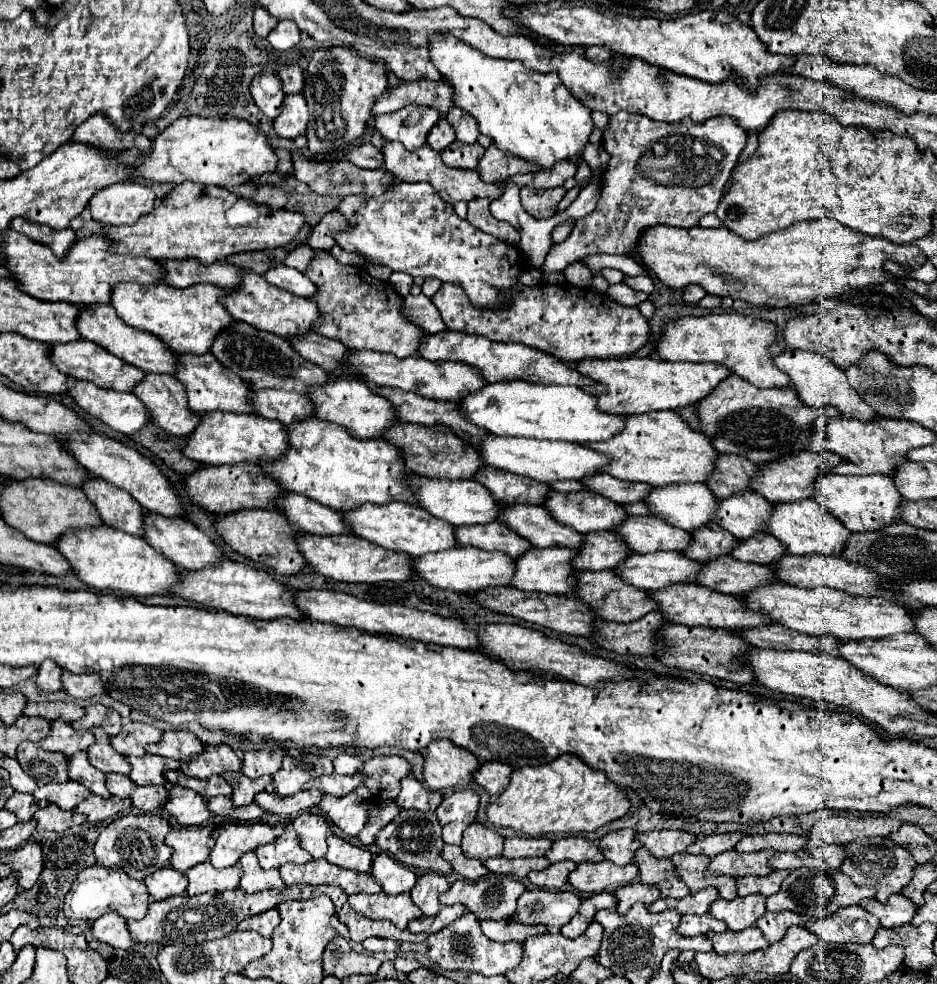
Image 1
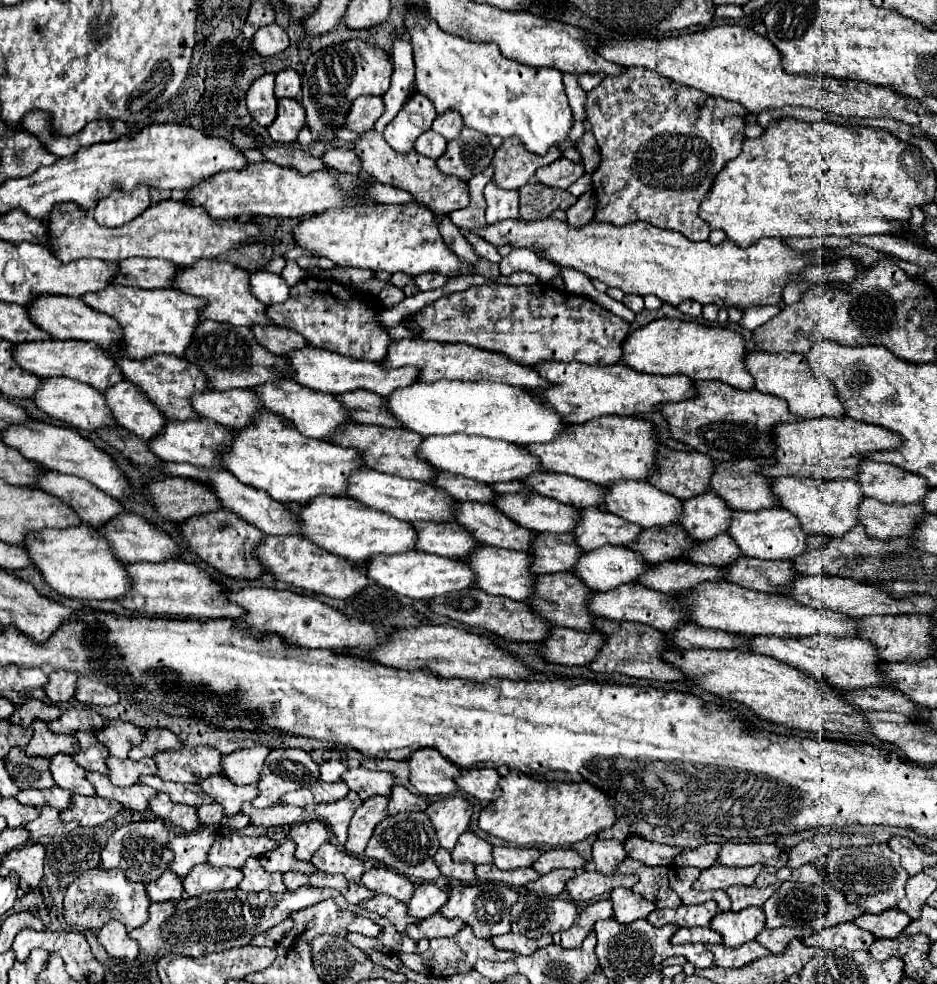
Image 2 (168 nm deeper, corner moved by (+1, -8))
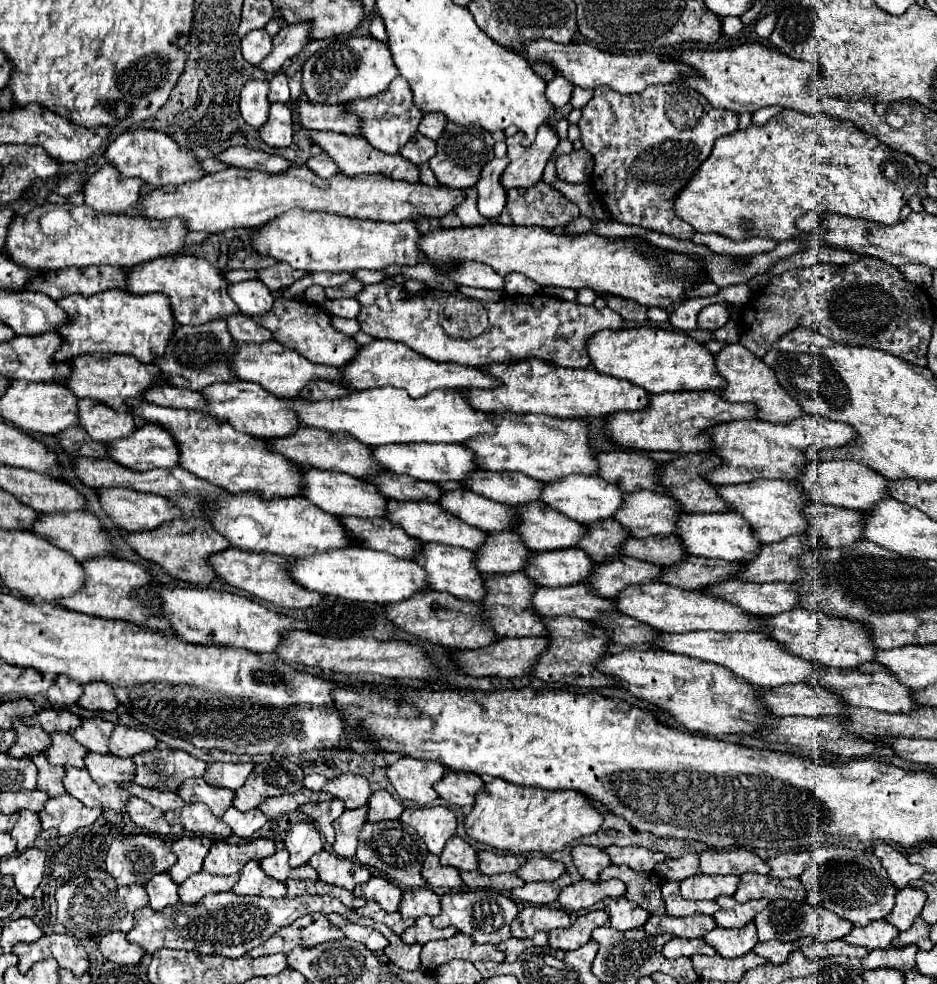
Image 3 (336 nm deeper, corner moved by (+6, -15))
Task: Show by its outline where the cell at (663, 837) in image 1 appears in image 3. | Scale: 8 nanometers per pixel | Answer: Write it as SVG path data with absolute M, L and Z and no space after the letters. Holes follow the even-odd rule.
M607 847L605 853L611 857L613 865L627 865L635 871L653 871L653 867L667 857L645 847Z

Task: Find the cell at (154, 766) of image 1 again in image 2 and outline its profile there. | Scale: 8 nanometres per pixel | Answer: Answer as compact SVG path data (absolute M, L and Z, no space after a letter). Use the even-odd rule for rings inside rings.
M110 756L108 758L108 778L112 780L112 784L116 786L134 786L140 782L140 778L144 774L156 774L156 764L152 760L120 760L120 758L114 758Z

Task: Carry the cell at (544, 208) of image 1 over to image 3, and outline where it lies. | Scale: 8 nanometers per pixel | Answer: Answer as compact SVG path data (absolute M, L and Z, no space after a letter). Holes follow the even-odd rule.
M537 181L533 187L525 187L525 189L509 189L505 211L513 217L515 225L539 225L545 229L565 227L567 223L579 217L579 207L545 181Z

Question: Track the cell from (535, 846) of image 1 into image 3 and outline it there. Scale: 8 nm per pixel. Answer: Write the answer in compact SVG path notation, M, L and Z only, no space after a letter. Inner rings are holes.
M479 851L477 859L479 859L479 871L483 875L497 875L497 873L517 871L525 863L525 857L521 857L521 855L493 853L493 851Z

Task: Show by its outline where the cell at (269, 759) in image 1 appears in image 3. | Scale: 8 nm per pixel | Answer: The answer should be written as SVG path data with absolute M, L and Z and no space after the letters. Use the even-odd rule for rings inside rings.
M209 763L203 779L213 787L227 787L235 791L247 781L253 767L253 763Z

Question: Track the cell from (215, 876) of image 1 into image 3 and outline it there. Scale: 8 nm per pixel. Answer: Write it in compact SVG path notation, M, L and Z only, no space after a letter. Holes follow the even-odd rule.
M199 871L191 875L185 883L179 885L179 897L183 903L197 903L207 893L229 891L239 881L239 875L213 875L207 871Z

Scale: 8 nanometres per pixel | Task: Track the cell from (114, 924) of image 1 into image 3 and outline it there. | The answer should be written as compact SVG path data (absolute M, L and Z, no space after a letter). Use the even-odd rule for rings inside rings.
M119 931L103 935L101 943L99 943L99 949L101 949L105 959L109 959L113 963L119 963L119 965L137 965L141 961L141 957L145 955L143 947L139 947L135 943L129 943L125 939L125 935L119 933Z

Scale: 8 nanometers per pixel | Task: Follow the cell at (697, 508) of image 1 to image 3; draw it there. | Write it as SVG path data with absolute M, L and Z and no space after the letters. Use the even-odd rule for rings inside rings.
M567 475L567 477L561 477L557 481L549 481L547 485L543 485L541 501L545 505L549 505L551 509L563 513L565 517L585 525L585 523L613 517L613 513L623 503L623 495L625 495L623 491L619 491L615 485L599 479L597 475Z

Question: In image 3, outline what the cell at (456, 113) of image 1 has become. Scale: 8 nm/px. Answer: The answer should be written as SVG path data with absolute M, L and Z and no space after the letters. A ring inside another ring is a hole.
M423 113L423 119L419 123L419 133L429 139L439 139L447 119L443 113Z

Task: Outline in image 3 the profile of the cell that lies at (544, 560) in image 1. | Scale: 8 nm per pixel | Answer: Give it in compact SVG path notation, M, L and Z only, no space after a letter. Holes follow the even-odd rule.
M423 543L423 547L417 549L413 561L425 569L425 581L429 589L433 591L447 591L463 601L473 601L483 597L483 575L475 569L473 553L469 549L461 547L449 547L441 543Z

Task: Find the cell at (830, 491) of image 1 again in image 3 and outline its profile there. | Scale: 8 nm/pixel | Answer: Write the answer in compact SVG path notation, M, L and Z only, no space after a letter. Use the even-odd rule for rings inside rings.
M755 479L737 485L717 485L717 495L751 525L755 539L765 545L785 539L787 535L803 533L803 527L807 527L807 519L803 519L801 513L801 509L807 505L807 499L803 499L803 491L795 483Z

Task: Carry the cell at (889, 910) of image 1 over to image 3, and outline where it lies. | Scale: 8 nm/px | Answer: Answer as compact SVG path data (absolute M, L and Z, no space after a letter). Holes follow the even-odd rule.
M875 921L865 927L853 927L853 931L843 937L843 941L851 945L863 945L867 949L887 949L897 935L899 929L891 927L891 923Z

